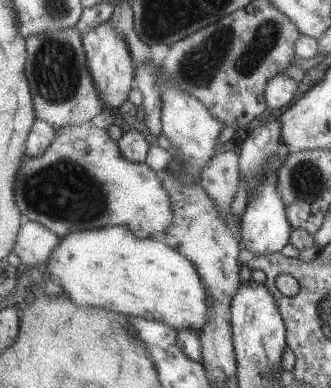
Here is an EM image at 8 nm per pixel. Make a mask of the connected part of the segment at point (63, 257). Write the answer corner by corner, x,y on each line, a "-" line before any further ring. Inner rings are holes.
125,225
69,233
53,251
47,263
47,271
48,276
69,293
75,306
99,306
129,317
159,320
178,331
193,329
199,331
200,335
208,323
210,294
194,262
164,241
153,240
151,237
139,238

